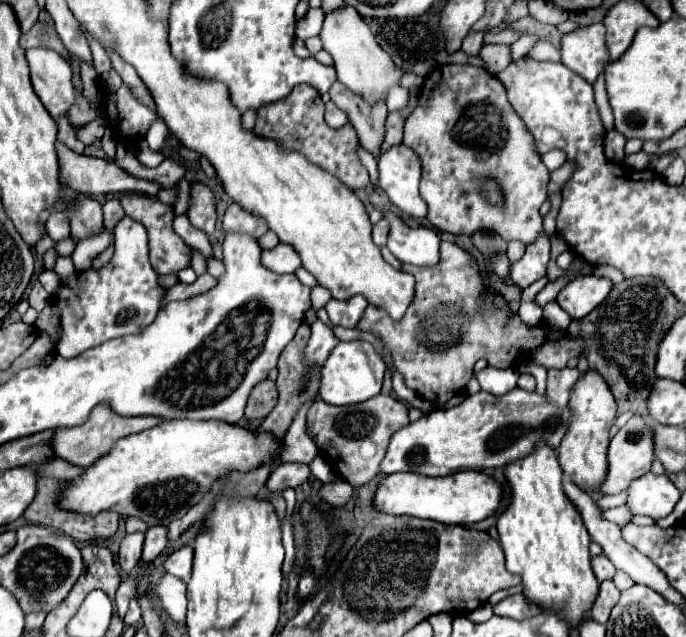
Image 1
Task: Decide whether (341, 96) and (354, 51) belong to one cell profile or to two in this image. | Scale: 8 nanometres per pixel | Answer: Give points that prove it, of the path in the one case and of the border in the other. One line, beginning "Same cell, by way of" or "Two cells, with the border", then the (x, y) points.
Two cells, with the border (335, 79), (338, 82), (344, 84), (344, 86), (347, 86), (352, 92), (359, 94), (371, 107), (377, 106), (377, 103), (386, 103)

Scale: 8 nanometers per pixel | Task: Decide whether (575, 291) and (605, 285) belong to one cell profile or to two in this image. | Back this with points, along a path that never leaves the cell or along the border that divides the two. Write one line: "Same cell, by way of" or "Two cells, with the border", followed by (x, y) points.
Same cell, by way of (590, 297)

